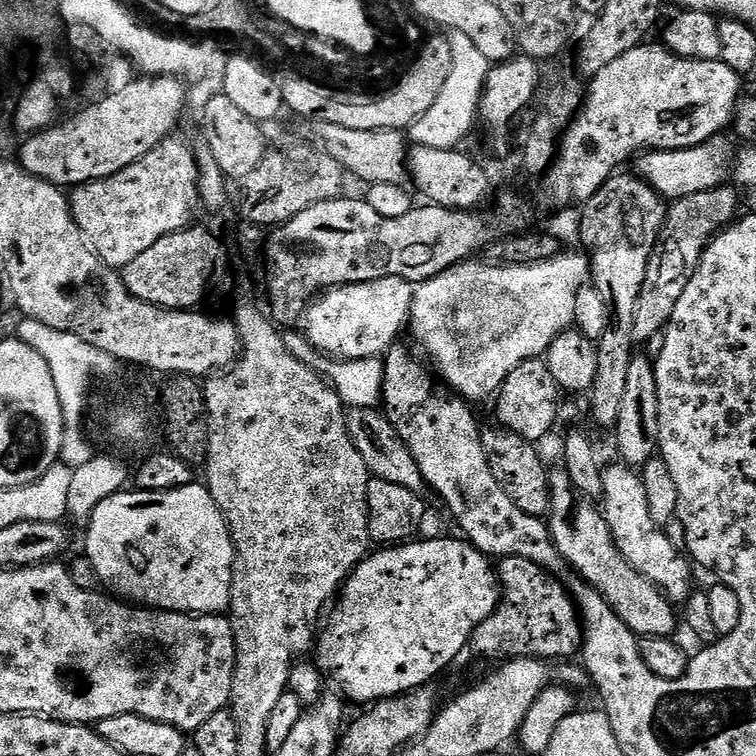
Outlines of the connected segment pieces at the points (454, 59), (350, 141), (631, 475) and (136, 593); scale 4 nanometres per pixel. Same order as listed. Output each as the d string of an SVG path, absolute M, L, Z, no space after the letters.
M449 31L447 33L450 42L450 75L447 76L438 99L418 122L414 122L410 129L410 140L413 145L434 146L434 150L447 150L447 148L459 149L460 144L472 132L472 127L478 124L480 115L480 99L483 98L484 83L490 69L490 61L466 34Z
M320 124L319 143L325 152L331 154L344 167L345 173L357 176L364 186L369 184L404 184L409 179L409 141L403 131L394 130L346 130L346 126Z
M623 462L615 463L603 469L604 477L602 478L604 487L602 511L605 522L610 526L610 534L618 550L626 558L626 562L630 562L630 566L634 566L638 574L642 574L647 580L657 584L660 591L672 601L673 605L683 605L694 591L693 565L679 547L676 549L672 545L671 538L664 533L667 531L656 524L654 518L650 518L650 502L646 502L643 475Z
M193 482L190 486L179 488L178 490L170 490L169 492L141 492L139 490L119 492L110 498L106 498L106 502L99 504L98 510L94 510L92 517L87 520L86 528L88 528L88 537L84 540L85 549L83 548L83 551L98 574L101 585L105 589L113 588L113 590L108 590L115 593L117 597L123 598L136 606L166 612L224 614L229 611L232 603L232 563L236 561L236 547L232 544L232 534L228 531L228 524L224 521L222 510L214 502L214 498L208 493L208 489L203 483Z

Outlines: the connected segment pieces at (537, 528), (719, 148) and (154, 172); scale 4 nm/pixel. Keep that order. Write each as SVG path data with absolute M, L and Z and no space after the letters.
M400 347L389 348L382 360L382 412L399 434L408 455L414 458L421 481L444 499L457 526L464 531L461 532L463 539L485 556L526 558L553 576L563 577L566 565L552 542L547 523L539 516L518 510L510 494L502 490L498 478L494 478L494 470L490 470L490 462L486 462L486 450L480 441L482 428L476 425L476 416L468 409L471 408L469 401L455 394L444 396L445 389L436 388L437 381L429 365L419 364L410 349Z
M723 135L713 136L707 144L699 144L697 148L683 148L669 152L645 151L635 161L635 164L637 163L635 171L668 202L681 200L690 194L698 194L702 190L719 188L729 179L730 165L734 160L734 152L728 149L724 139Z
M169 138L164 140L150 154L138 158L126 170L114 174L110 178L92 180L88 184L81 184L71 193L70 207L72 217L83 232L93 252L100 257L103 264L113 270L122 270L138 254L150 250L158 238L171 232L180 232L189 227L192 211L198 208L200 199L200 166L197 153L192 153L192 148L184 140Z

